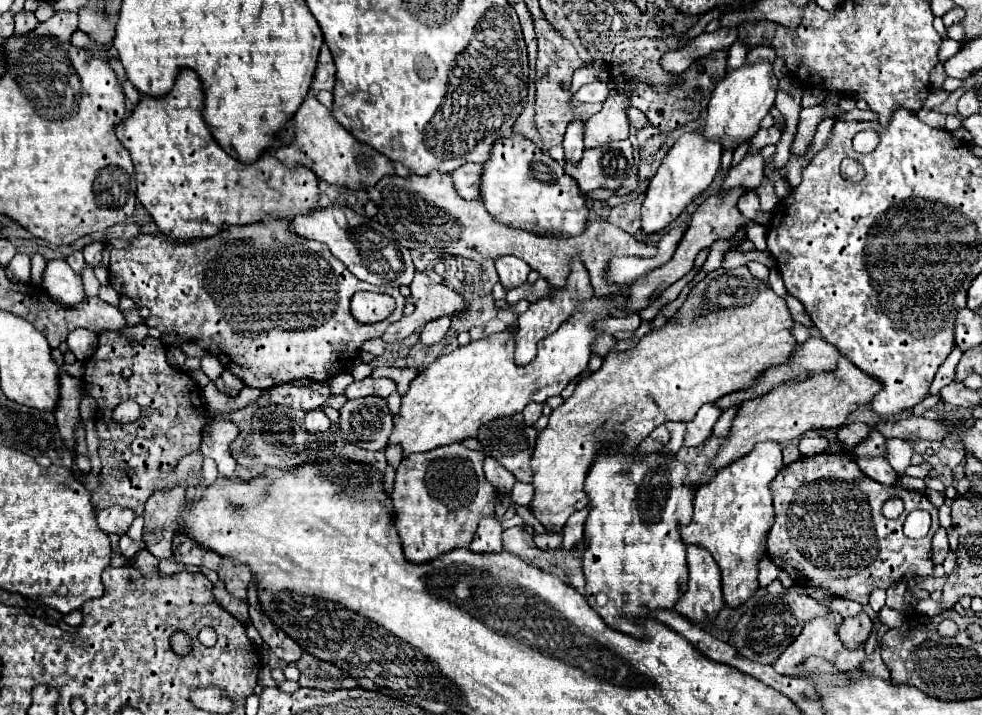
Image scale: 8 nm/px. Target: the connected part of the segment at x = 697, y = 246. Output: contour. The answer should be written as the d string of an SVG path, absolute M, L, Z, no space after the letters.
M735 187L731 191L719 191L717 195L711 195L703 205L699 205L699 209L695 211L695 215L691 217L691 225L687 225L671 261L667 261L665 265L661 265L659 269L653 269L653 271L647 271L639 281L635 281L635 285L631 285L631 291L627 293L627 303L625 303L625 311L629 313L639 313L643 311L645 307L649 307L669 285L673 285L675 281L679 281L681 277L685 277L691 267L693 267L693 261L695 261L695 255L705 249L705 247L711 247L717 239L721 237L731 237L731 233L735 233L739 227L745 225L745 217L739 213L737 209L737 199L745 193L747 189L745 187Z

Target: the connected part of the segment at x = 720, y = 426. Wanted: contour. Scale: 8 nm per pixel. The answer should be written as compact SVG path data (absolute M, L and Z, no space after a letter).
M737 407L727 409L725 413L721 413L721 417L717 419L717 423L715 423L715 427L713 427L713 435L717 435L717 437L727 437L735 413L737 413Z

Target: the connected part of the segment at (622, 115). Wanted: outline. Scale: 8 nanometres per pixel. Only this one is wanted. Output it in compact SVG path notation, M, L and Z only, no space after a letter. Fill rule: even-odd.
M613 89L603 103L603 109L585 121L585 147L591 149L595 145L603 145L609 141L621 141L629 137L629 109L631 93Z

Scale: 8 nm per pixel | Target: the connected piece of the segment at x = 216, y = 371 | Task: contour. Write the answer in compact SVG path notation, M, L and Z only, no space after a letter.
M207 353L207 355L201 357L201 371L203 371L211 381L215 381L217 377L221 376L224 367L217 357L211 357L211 355Z

